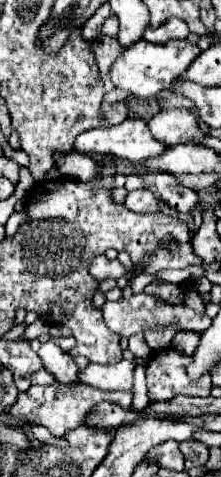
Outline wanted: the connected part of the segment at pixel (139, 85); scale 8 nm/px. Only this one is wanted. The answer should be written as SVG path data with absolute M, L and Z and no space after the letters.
M141 39L135 45L131 45L121 57L115 59L115 63L111 65L111 79L115 87L131 91L135 97L143 97L143 99L155 97L159 91L167 89L193 63L193 59L199 53L201 51L197 43L189 43L187 39L169 41L165 45L153 45Z

